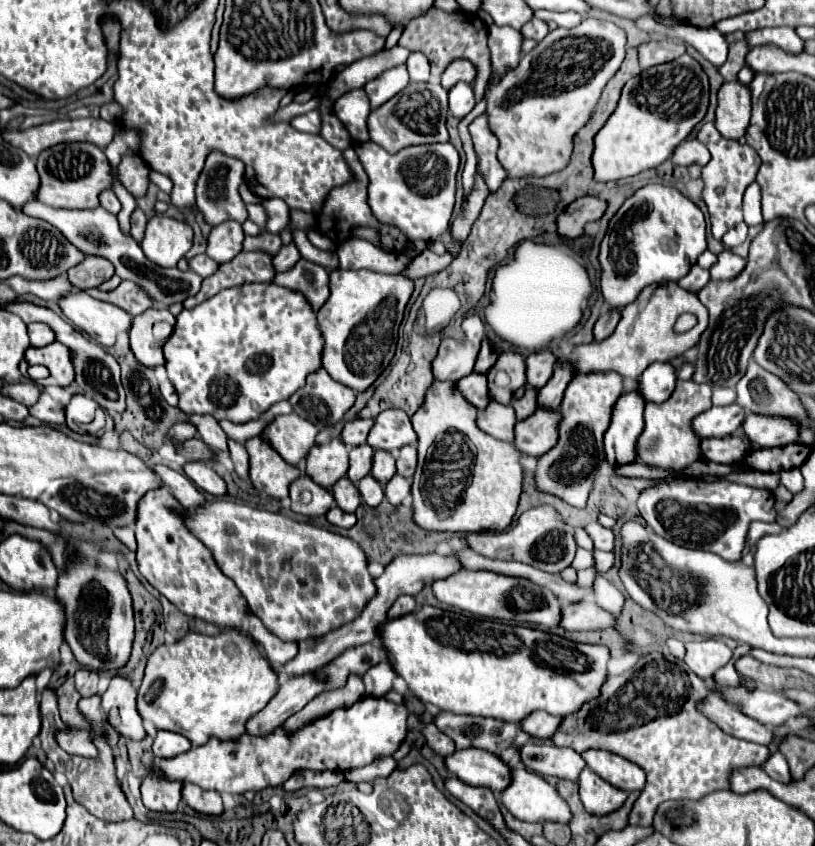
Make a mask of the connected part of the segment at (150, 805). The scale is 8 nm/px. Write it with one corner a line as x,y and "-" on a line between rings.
147,774
141,784
141,800
147,810
175,812
181,800
181,782
167,782
159,774

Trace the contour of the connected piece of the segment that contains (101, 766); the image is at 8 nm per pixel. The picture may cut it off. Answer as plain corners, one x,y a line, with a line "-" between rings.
45,688
41,694
41,746
47,754
47,758
55,764
55,772
61,772
67,782
73,788
73,798
83,804
93,816
105,820
105,822
123,822
123,820
131,820
133,818
133,810
119,786
119,778
115,774
115,756
113,750
107,742
107,732
105,732
105,714
99,706
99,696
89,696
89,698
81,698
79,700
79,712
83,714
83,718
89,722
91,730
91,738
99,750
97,758
79,758
73,754
67,754
65,750
59,748
59,744
55,742
55,730
67,730
67,726
61,722
59,718
59,708
57,708
57,694
51,688

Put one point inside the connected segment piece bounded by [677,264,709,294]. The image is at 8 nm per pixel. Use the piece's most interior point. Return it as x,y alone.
697,278

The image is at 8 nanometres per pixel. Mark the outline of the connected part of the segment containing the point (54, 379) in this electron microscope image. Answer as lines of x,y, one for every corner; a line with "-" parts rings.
53,342
53,344
43,346
43,348
29,348
25,352
25,360
27,360
27,364
41,364
51,372
49,378
37,382
41,386
49,386
49,384
53,384
53,386
69,386
71,380
73,380
71,354
59,342

